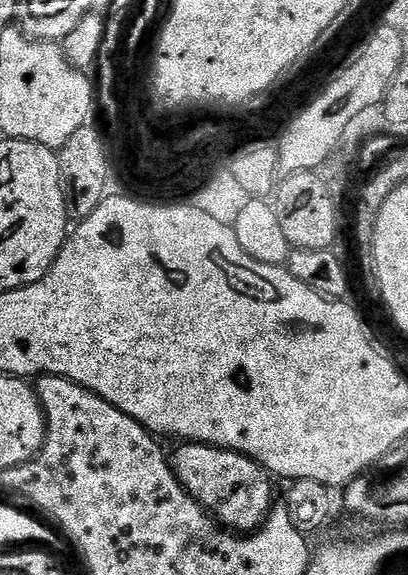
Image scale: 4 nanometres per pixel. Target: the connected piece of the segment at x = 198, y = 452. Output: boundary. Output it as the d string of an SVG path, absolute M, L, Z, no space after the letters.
M181 443L176 453L171 453L172 472L178 482L204 511L211 514L225 529L237 534L256 531L274 507L272 501L273 477L249 456L215 448L209 444Z

